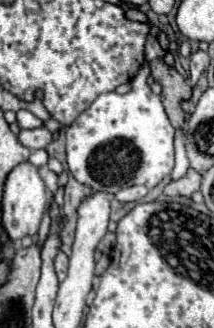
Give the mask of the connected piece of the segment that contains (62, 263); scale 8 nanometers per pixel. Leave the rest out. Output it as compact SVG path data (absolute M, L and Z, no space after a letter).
M58 252L56 254L56 260L54 260L54 270L56 270L56 276L58 276L58 282L64 280L66 276L66 270L68 270L68 256L64 252Z

